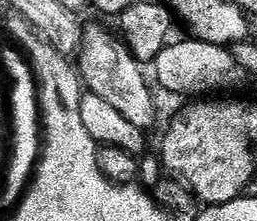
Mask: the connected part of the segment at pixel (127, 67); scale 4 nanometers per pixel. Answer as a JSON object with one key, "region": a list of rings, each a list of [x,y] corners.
{"region":[[[87,27],[85,29],[80,55],[76,60],[76,67],[81,75],[82,83],[89,91],[96,93],[100,98],[104,98],[104,102],[110,103],[115,110],[120,110],[120,114],[124,114],[124,118],[128,118],[128,122],[132,122],[132,126],[150,130],[154,124],[154,119],[158,116],[157,110],[154,109],[154,96],[150,93],[151,81],[148,76],[148,81],[146,81],[146,76],[142,73],[145,72],[143,65],[139,64],[137,58],[126,49],[121,39],[113,31],[111,32],[106,28]]]}

